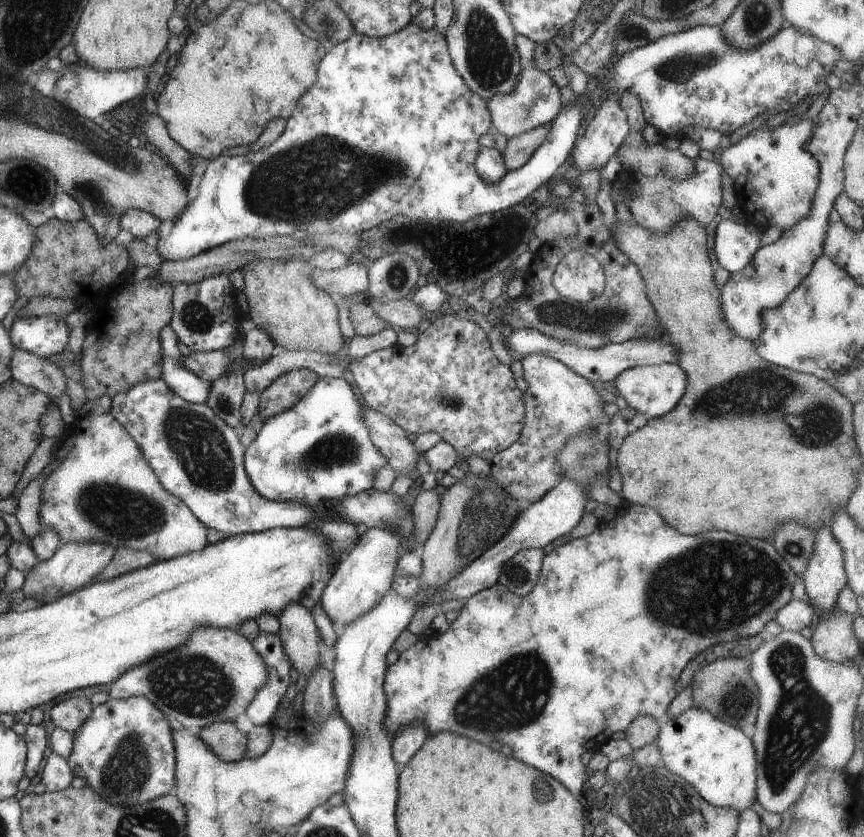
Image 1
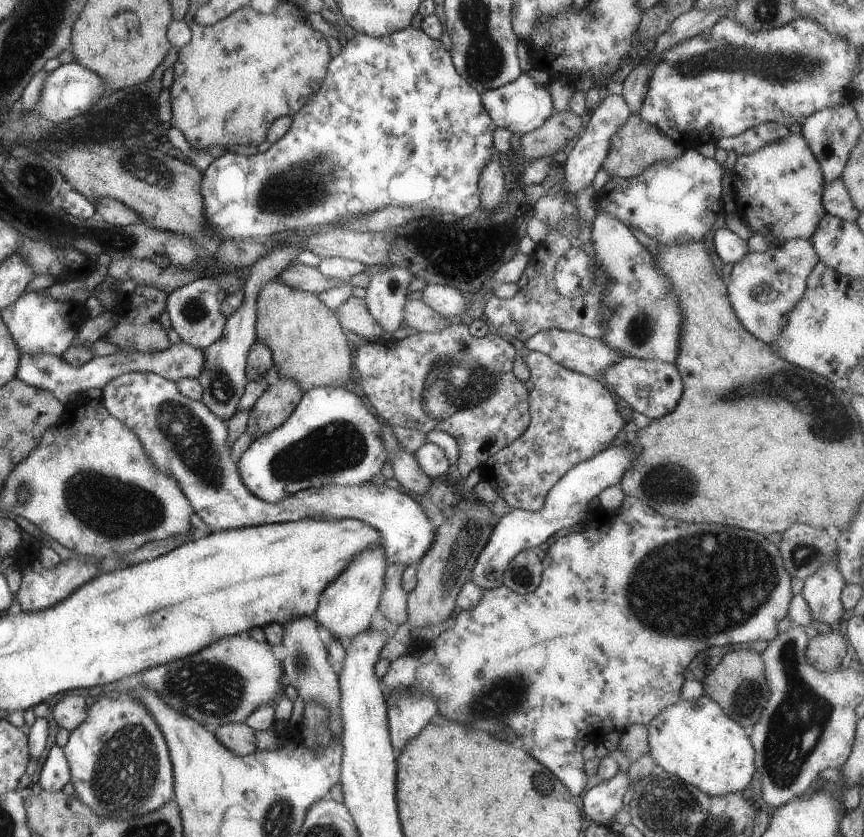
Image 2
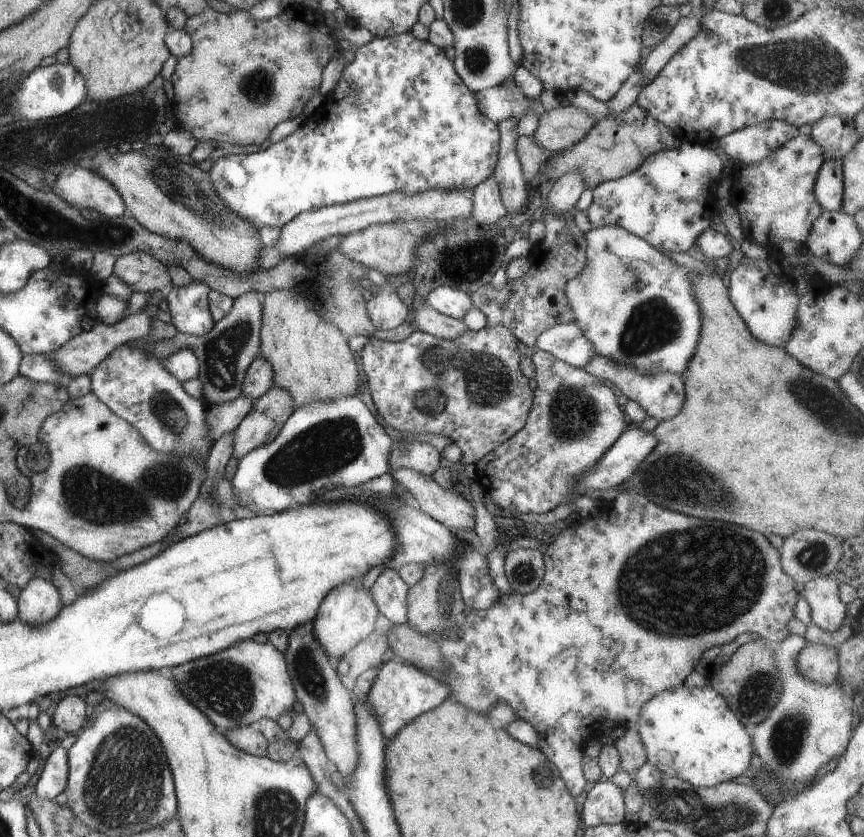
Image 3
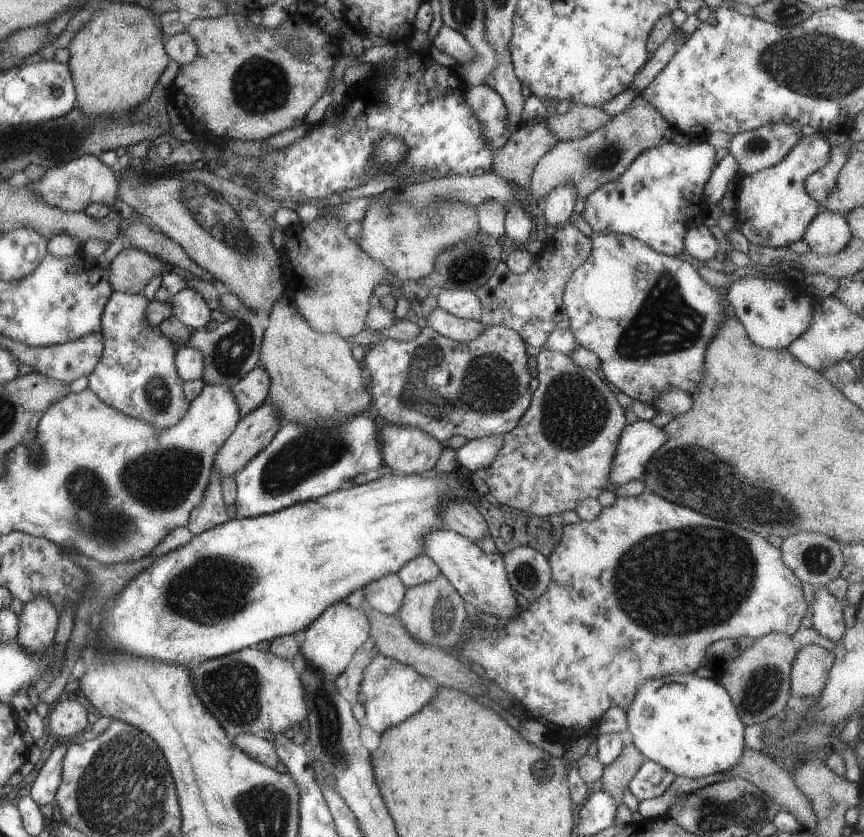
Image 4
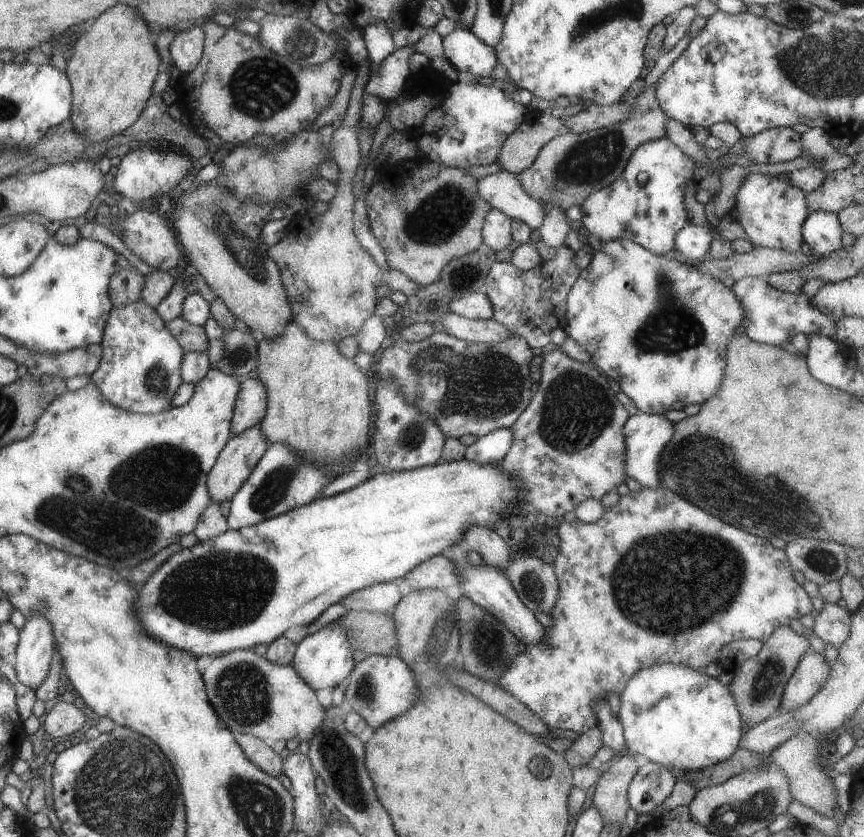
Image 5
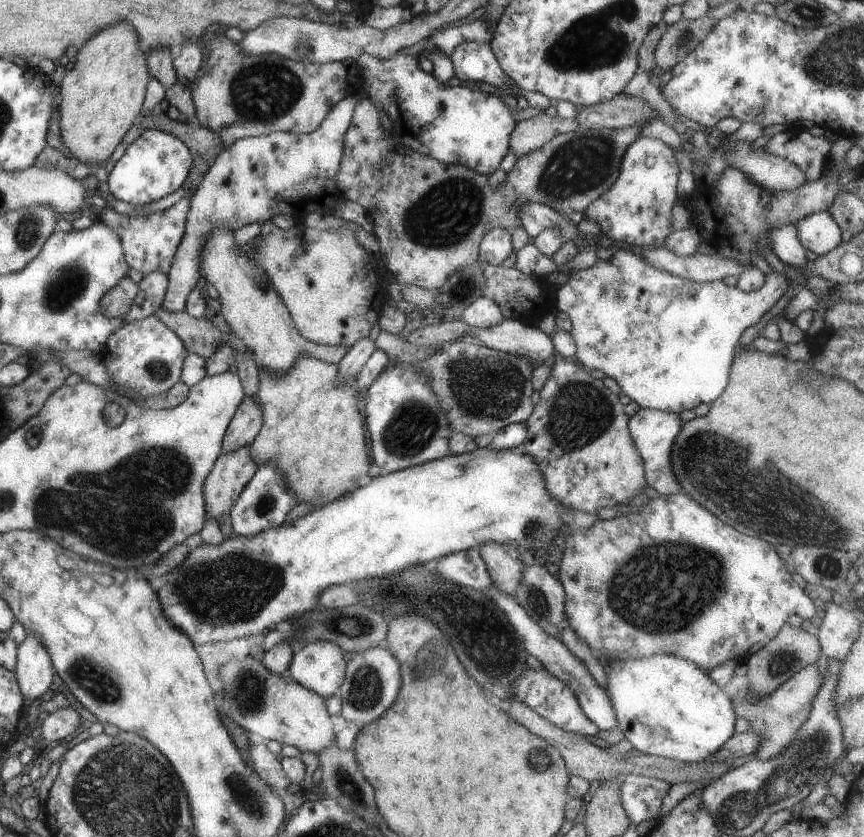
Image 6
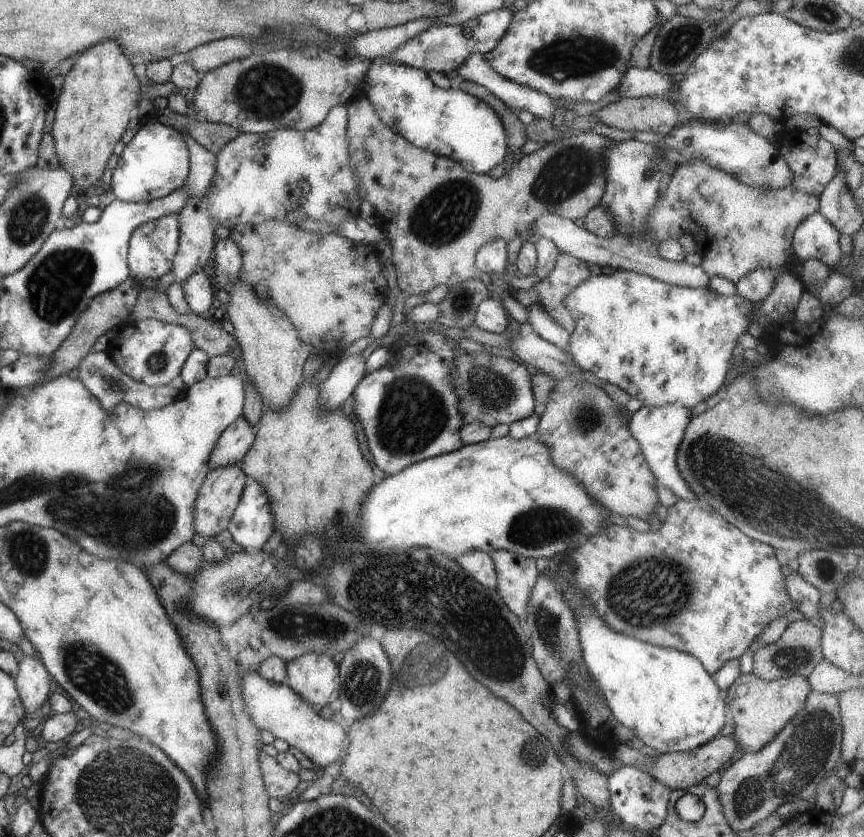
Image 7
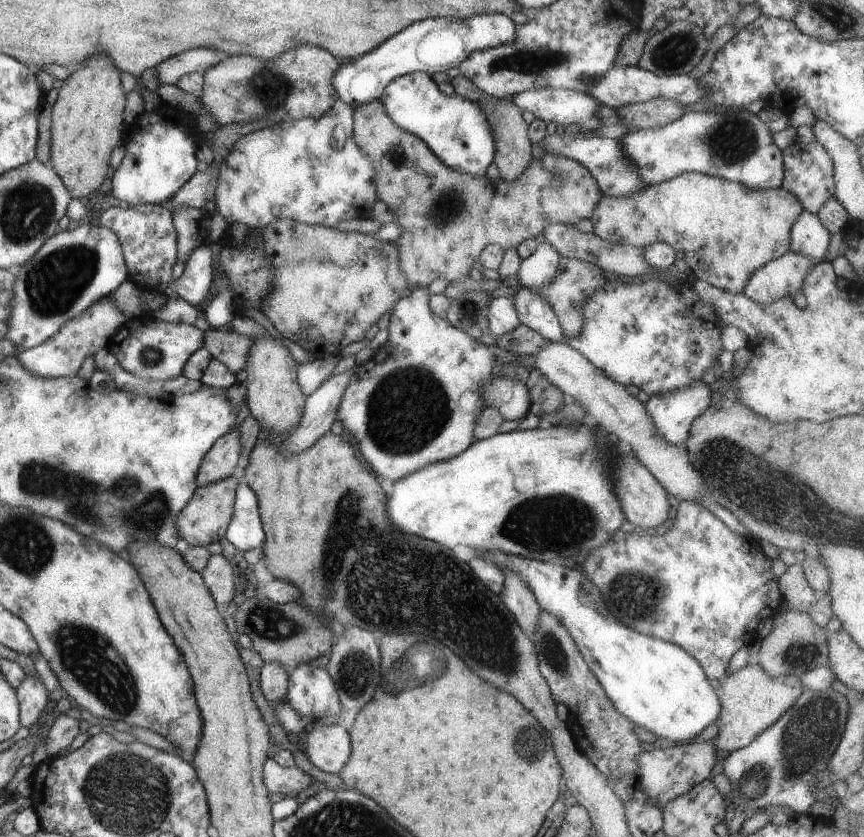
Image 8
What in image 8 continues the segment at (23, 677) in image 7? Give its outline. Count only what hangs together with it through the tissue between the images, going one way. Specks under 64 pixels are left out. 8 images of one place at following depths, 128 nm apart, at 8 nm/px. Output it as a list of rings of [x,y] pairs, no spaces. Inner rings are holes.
[[[24,675],[24,679],[18,684],[16,688],[16,697],[20,699],[20,721],[23,729],[28,729],[31,724],[36,722],[41,716],[41,711],[45,708],[52,697],[43,687],[39,681],[39,676]]]

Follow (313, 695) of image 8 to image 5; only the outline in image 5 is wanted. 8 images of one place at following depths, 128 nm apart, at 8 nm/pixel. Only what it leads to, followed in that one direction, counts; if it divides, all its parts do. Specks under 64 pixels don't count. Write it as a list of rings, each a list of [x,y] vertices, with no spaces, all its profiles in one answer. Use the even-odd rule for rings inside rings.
[[[331,621],[319,628],[317,632],[305,635],[296,644],[294,657],[290,665],[313,690],[333,688],[339,683],[343,683],[348,674],[352,672],[355,662],[351,643],[352,639],[348,636],[346,630],[336,621]]]

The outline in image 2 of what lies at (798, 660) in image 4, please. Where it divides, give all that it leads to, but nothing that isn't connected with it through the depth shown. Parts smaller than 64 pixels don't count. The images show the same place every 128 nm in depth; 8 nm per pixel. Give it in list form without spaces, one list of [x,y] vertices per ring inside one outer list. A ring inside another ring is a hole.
[[[822,628],[819,634],[806,642],[805,658],[820,671],[833,671],[840,666],[847,640],[834,628]]]

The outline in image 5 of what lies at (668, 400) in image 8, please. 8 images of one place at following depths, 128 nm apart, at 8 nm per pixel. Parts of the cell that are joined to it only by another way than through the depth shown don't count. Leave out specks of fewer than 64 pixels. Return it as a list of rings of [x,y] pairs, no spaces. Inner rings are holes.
[[[638,413],[630,416],[623,425],[624,445],[626,448],[626,461],[624,471],[626,478],[633,478],[642,487],[656,489],[661,486],[658,475],[658,460],[663,446],[673,436],[673,425],[660,414]]]

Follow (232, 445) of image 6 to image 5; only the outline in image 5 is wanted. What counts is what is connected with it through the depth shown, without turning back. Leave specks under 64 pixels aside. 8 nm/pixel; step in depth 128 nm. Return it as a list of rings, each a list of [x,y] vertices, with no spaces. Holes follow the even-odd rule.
[[[258,379],[242,380],[230,420],[228,438],[241,434],[249,427],[259,425],[265,413],[266,394],[264,386]]]

